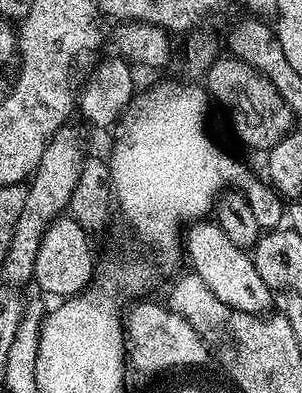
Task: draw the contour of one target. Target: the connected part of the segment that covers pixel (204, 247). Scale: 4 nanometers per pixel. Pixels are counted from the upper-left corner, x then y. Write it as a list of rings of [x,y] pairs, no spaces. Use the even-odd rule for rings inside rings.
[[[202,219],[188,226],[183,237],[183,245],[189,252],[192,272],[203,279],[203,283],[219,299],[219,303],[227,303],[235,311],[265,315],[270,312],[275,301],[274,290],[270,289],[263,279],[259,279],[259,271],[255,271],[252,256],[246,250],[235,247],[227,235],[212,220]]]

